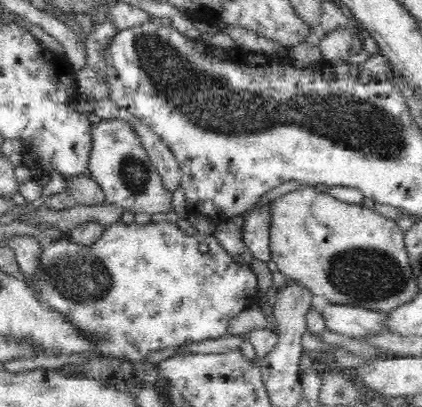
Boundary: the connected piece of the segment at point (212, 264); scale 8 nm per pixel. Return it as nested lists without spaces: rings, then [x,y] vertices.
[[[119,221],[110,224],[104,230],[102,238],[87,248],[81,244],[72,242],[69,236],[64,236],[59,242],[49,244],[47,248],[43,248],[36,288],[34,286],[31,287],[36,291],[43,304],[50,306],[57,312],[62,312],[83,334],[98,338],[99,354],[121,360],[125,359],[137,366],[139,363],[147,362],[149,354],[152,352],[161,352],[161,350],[167,348],[179,347],[189,341],[197,342],[197,340],[217,339],[229,334],[231,332],[229,320],[237,316],[241,310],[245,310],[256,303],[257,276],[251,271],[249,265],[238,265],[235,263],[212,235],[199,236],[199,234],[195,234],[186,236],[177,227],[177,223],[171,222],[155,223],[150,221],[145,225],[139,225],[134,222],[130,225],[125,225],[123,221]]]

